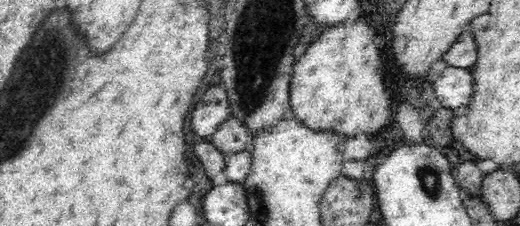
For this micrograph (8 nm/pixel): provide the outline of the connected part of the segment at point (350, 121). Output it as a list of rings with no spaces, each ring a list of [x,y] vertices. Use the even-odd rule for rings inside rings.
[[[360,16],[354,24],[342,21],[326,26],[320,36],[310,43],[310,47],[299,56],[292,72],[290,84],[290,106],[296,117],[304,119],[312,129],[332,129],[346,133],[347,137],[359,132],[374,136],[394,115],[394,88],[386,82],[390,74],[390,64],[384,58],[384,48],[374,40],[378,36],[378,24],[372,16]]]

